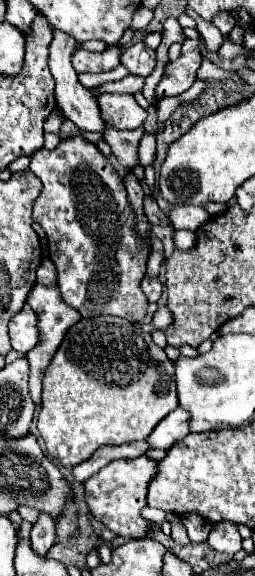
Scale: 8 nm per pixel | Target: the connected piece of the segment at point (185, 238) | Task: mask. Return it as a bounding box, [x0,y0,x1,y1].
[175,230,195,248]

